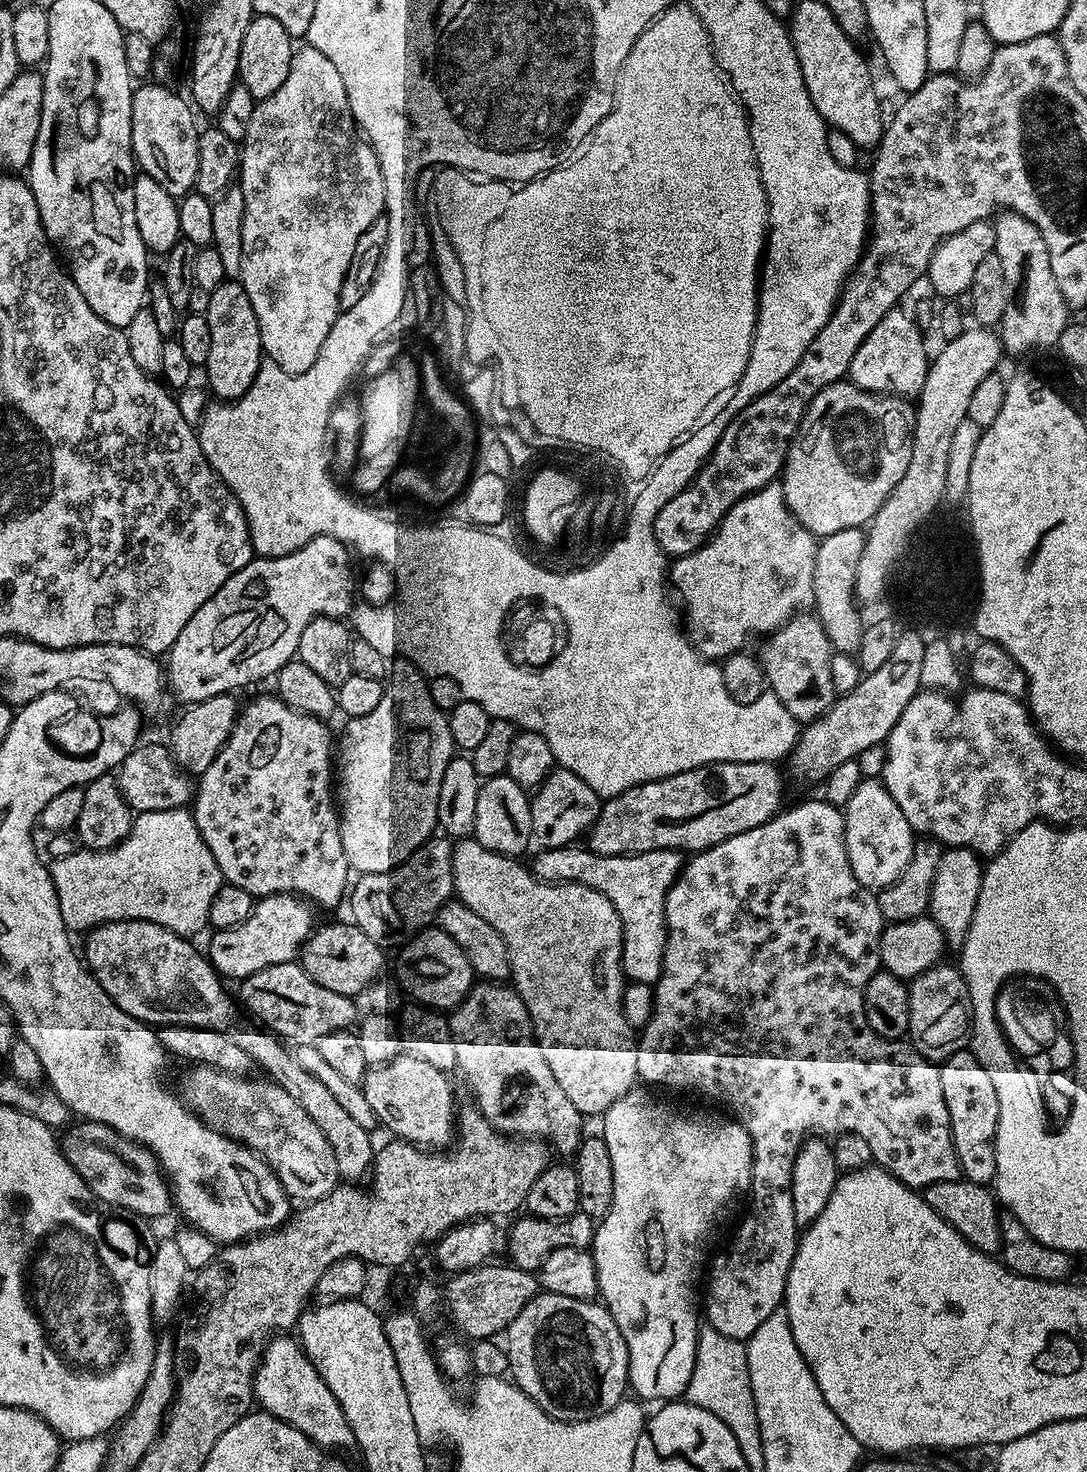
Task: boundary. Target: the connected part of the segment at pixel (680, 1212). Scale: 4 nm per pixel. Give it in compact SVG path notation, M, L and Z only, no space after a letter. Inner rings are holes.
M644 1086L632 1088L626 1094L622 1094L622 1098L614 1102L614 1106L610 1106L602 1113L602 1121L604 1120L602 1135L606 1147L610 1149L610 1163L614 1165L614 1202L610 1206L610 1214L606 1214L606 1218L596 1225L596 1237L592 1239L590 1251L598 1274L599 1299L614 1318L626 1342L628 1383L631 1391L636 1391L635 1395L641 1401L672 1402L685 1395L691 1375L694 1374L696 1343L699 1342L702 1325L700 1320L696 1321L696 1283L699 1280L701 1283L702 1269L705 1267L704 1247L707 1246L708 1239L715 1234L716 1227L720 1224L720 1215L727 1210L728 1204L734 1203L743 1192L745 1195L749 1191L752 1183L752 1139L735 1119L711 1120L704 1112L696 1112L691 1116L688 1112L679 1112L678 1109L671 1108L666 1101L651 1096L647 1091L651 1092Z

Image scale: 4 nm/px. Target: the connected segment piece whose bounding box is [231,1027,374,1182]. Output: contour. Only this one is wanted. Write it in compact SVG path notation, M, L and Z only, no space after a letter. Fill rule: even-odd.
M256 1028L235 1029L231 1033L234 1042L238 1042L238 1046L242 1046L246 1054L250 1054L253 1065L257 1069L261 1068L264 1071L261 1073L267 1079L280 1084L282 1090L286 1090L286 1094L290 1094L290 1098L294 1098L294 1102L298 1102L298 1106L302 1106L302 1110L306 1110L306 1114L310 1114L310 1118L318 1122L318 1130L326 1134L326 1142L330 1142L330 1150L334 1150L337 1177L348 1182L360 1182L363 1176L365 1179L374 1159L374 1147L372 1148L372 1140L368 1137L371 1136L369 1129L358 1126L358 1122L354 1122L354 1118L350 1118L345 1108L334 1099L334 1094L330 1094L330 1090L322 1082L318 1082L314 1074L302 1070L302 1066L285 1043L273 1033Z

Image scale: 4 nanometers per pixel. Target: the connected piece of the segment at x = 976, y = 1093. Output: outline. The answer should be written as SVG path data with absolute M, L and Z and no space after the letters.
M970 1050L946 1057L939 1065L939 1069L942 1078L942 1098L946 1098L946 1114L950 1114L950 1134L960 1163L960 1175L975 1184L991 1185L996 1179L996 1131L1000 1119L998 1094L990 1082L990 1074L986 1074L982 1062L978 1062L978 1058Z

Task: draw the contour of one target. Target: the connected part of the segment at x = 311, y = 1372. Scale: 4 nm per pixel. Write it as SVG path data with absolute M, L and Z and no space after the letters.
M288 1334L273 1335L264 1348L264 1355L260 1358L255 1374L255 1403L268 1414L296 1427L321 1450L348 1447L351 1449L355 1445L356 1439L350 1430L350 1422L346 1422L346 1414L342 1414L342 1406L338 1402L338 1398L334 1398L334 1394L330 1394L330 1386L326 1386L326 1382L322 1382L318 1370L314 1370L304 1349L293 1337L292 1340L290 1337L291 1335Z

